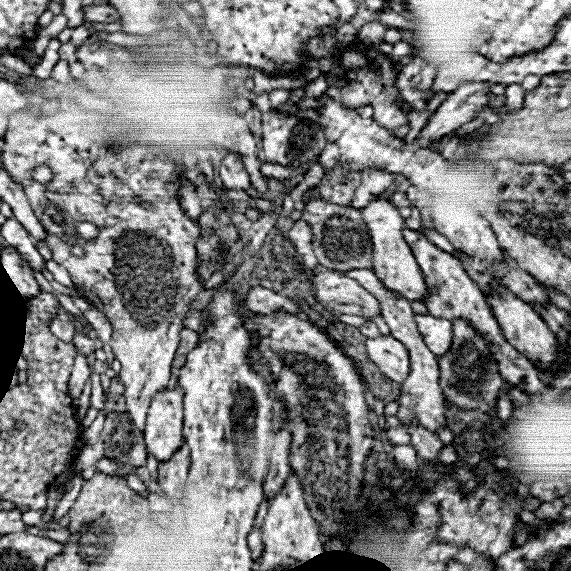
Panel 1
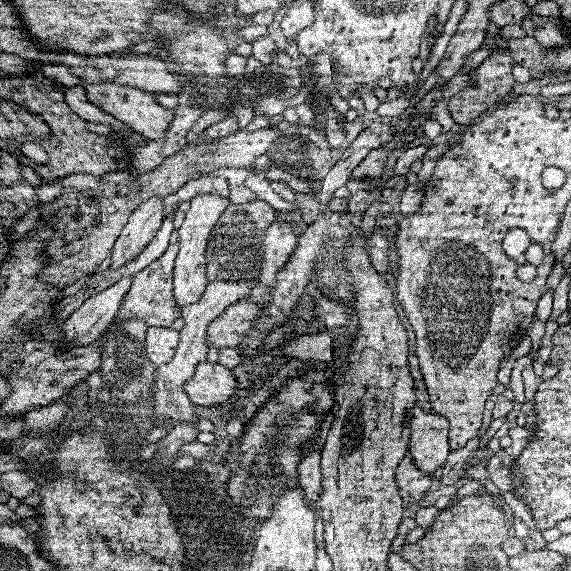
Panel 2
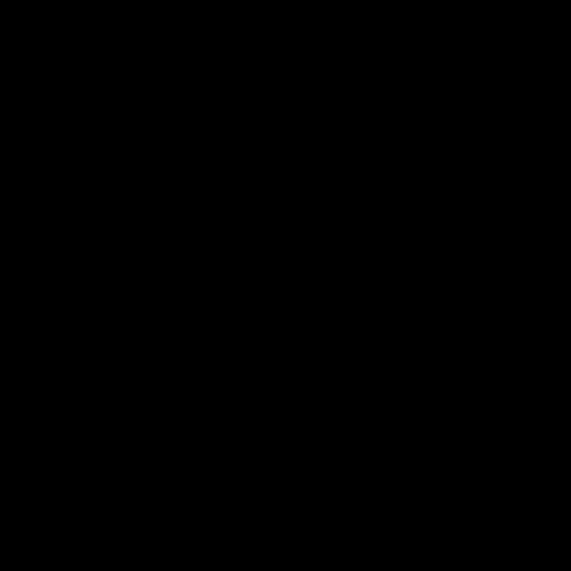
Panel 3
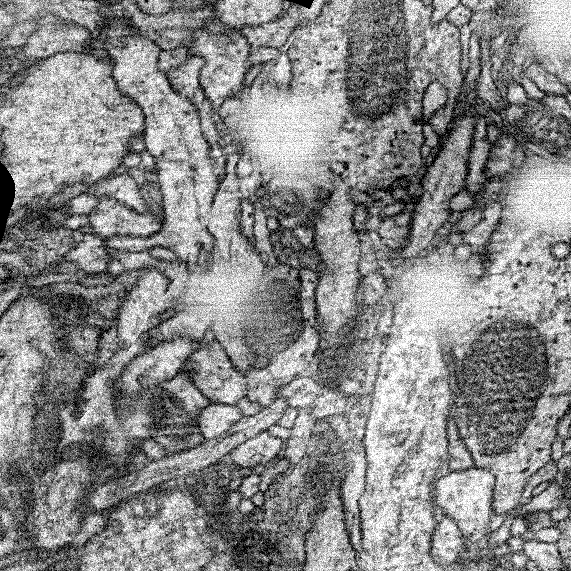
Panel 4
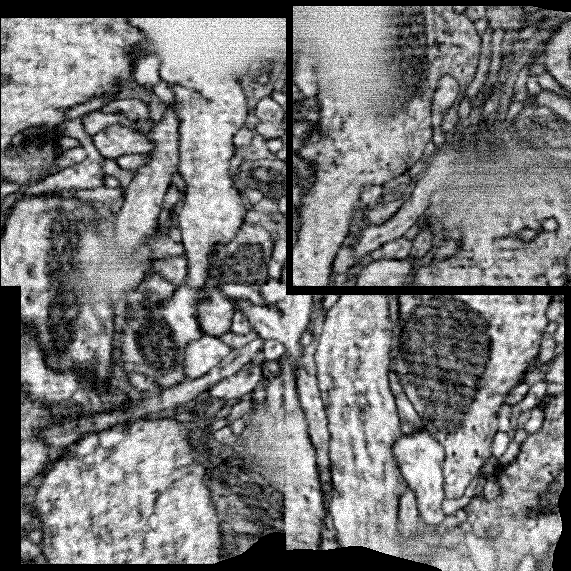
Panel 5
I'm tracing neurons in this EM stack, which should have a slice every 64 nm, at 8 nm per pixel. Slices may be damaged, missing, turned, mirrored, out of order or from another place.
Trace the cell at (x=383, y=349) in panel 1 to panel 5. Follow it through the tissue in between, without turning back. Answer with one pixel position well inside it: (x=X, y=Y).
(x=237, y=385)

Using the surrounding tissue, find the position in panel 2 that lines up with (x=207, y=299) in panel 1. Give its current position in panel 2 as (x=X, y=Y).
(x=397, y=317)

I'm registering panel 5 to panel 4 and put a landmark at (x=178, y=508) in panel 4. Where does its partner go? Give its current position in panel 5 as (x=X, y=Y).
(x=148, y=442)

